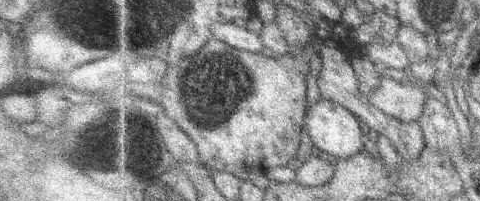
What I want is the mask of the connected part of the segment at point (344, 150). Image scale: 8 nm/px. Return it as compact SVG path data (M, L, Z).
M320 97L306 113L306 131L316 147L335 159L349 159L363 149L360 119L338 102Z

